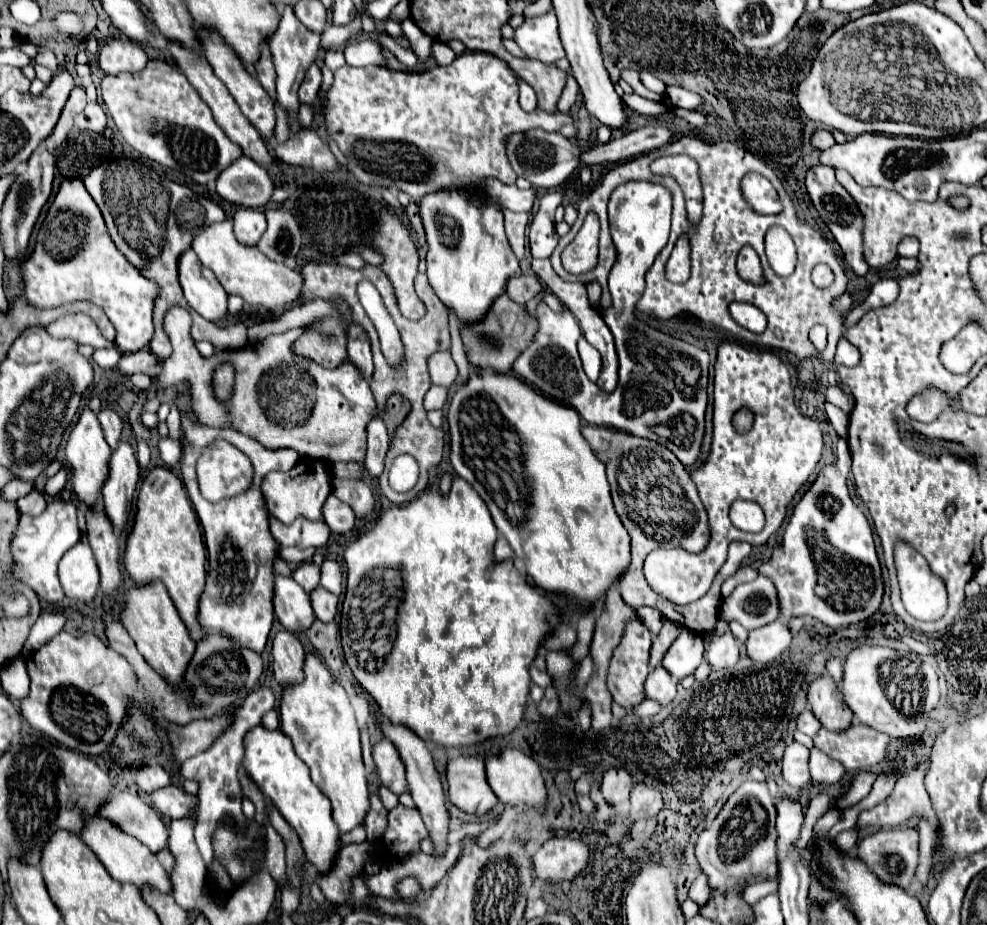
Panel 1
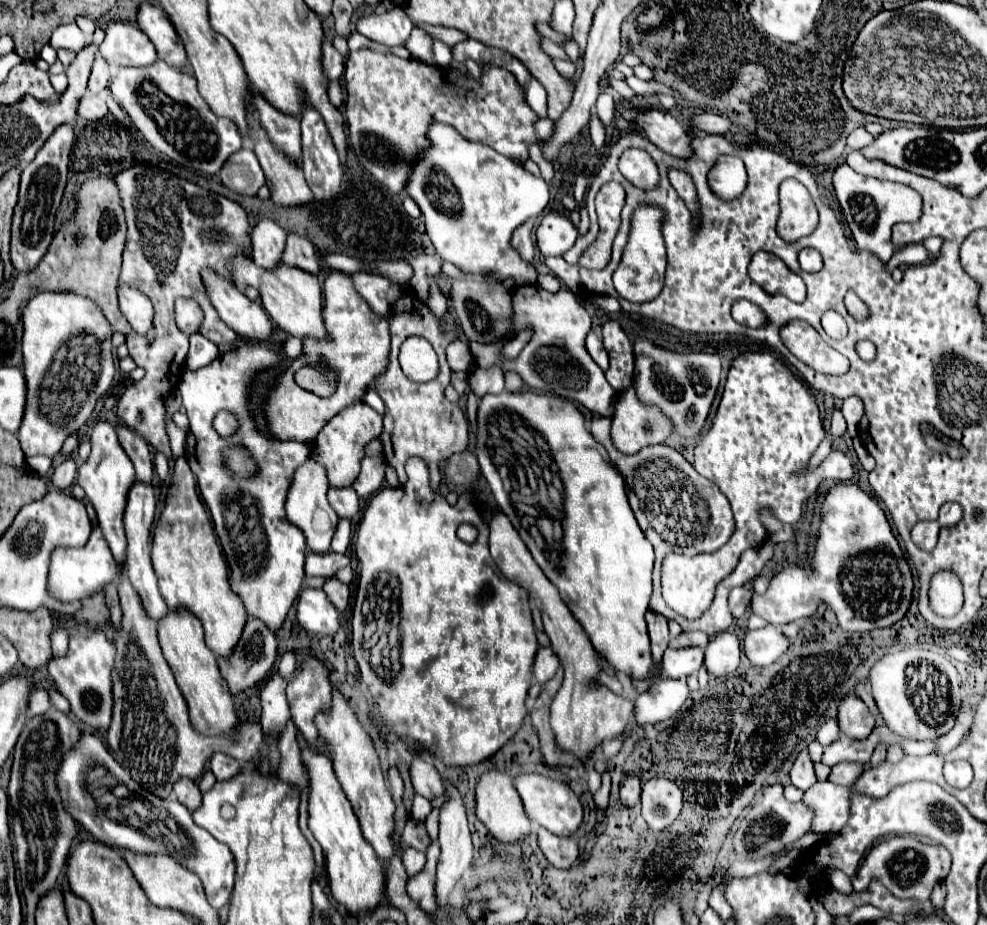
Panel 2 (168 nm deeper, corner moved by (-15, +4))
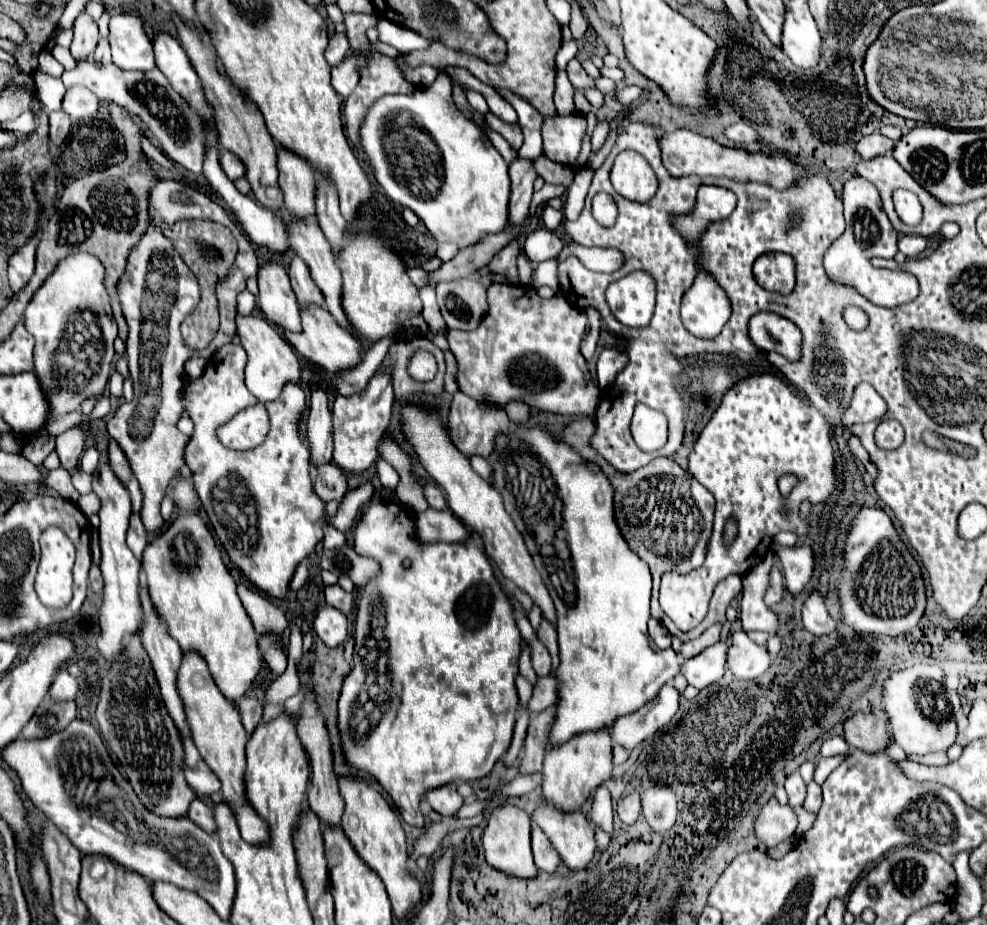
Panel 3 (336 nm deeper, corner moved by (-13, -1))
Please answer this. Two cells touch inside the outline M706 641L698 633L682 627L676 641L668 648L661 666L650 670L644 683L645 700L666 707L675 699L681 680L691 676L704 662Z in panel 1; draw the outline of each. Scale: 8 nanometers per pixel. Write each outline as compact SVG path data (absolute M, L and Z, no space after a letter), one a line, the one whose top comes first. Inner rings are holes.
M682 627L676 641L668 648L661 666L680 684L681 680L691 676L698 665L704 662L706 641L698 633Z
M655 667L650 670L644 683L645 700L651 700L661 705L661 708L666 707L675 699L678 685L677 680L674 680L664 667Z

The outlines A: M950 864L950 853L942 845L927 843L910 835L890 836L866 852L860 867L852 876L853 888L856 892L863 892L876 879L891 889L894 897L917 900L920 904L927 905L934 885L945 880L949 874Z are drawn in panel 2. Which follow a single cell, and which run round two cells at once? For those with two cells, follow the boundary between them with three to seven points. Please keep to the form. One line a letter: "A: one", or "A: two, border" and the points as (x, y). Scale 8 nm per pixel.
A: one

